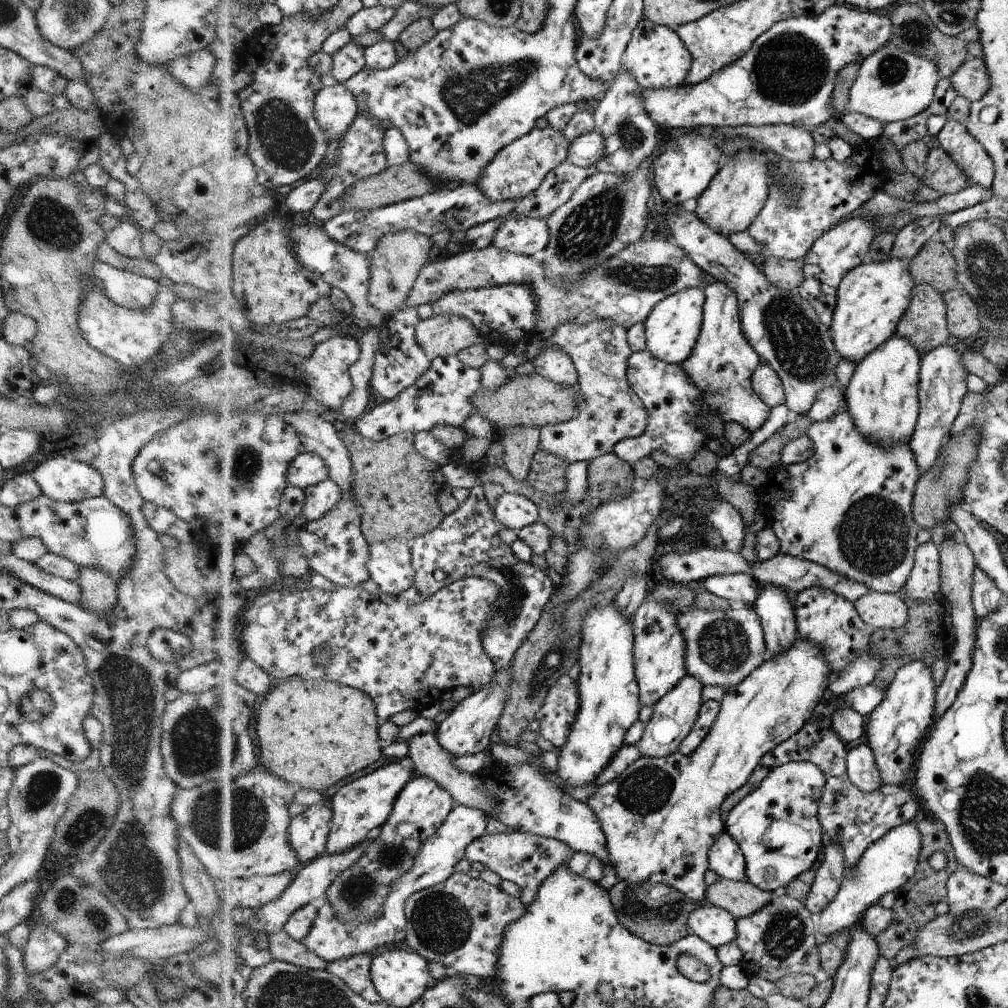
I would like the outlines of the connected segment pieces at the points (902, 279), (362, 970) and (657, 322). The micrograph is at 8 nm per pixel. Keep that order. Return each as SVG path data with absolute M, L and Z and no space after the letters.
M890 257L882 262L862 263L846 274L837 294L836 312L829 327L835 350L840 352L844 362L857 365L896 334L916 288L908 262L904 258Z
M406 942L392 944L392 946L384 946L374 954L362 954L362 956L354 956L354 958L338 959L336 962L330 963L329 971L338 975L345 980L358 994L361 994L370 1002L379 1003L384 1000L383 996L378 992L377 986L372 978L372 966L374 958L378 954L382 954L388 950L396 950L396 948L409 948Z
M686 288L661 301L644 322L647 349L656 358L667 363L680 364L686 361L700 340L701 326L704 324L704 306L704 288Z

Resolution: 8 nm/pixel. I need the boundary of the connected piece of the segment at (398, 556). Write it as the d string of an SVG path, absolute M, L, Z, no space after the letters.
M398 538L389 544L370 545L372 558L368 568L372 579L387 593L404 594L415 587L417 570L413 564L412 543Z

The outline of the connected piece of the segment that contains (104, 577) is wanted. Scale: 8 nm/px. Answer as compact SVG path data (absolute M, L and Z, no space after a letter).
M82 566L79 570L77 581L80 584L82 600L77 604L94 612L95 616L110 612L116 604L119 582L96 566Z

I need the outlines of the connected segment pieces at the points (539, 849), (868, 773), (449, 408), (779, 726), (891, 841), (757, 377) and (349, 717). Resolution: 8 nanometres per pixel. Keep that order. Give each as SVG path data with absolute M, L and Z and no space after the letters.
M522 831L502 832L502 834L487 834L477 838L469 846L467 858L469 862L482 862L486 868L498 874L501 880L510 880L520 889L521 901L530 906L536 901L538 890L558 866L565 866L573 857L574 851L564 842L554 838L535 834L526 834Z
M862 743L851 748L846 754L846 766L852 784L862 792L887 790L882 786L884 782L877 762L874 762L874 751L868 744Z
M458 355L437 358L432 368L416 382L416 386L406 388L400 396L379 404L363 414L355 423L356 428L369 439L376 442L392 438L401 432L432 432L440 424L464 427L466 420L474 411L472 395L479 392L480 369L466 366Z
M798 636L790 650L767 656L762 666L723 694L720 716L696 752L685 756L676 751L665 757L654 758L641 755L618 778L606 786L599 786L593 796L584 800L604 828L606 850L618 880L626 880L630 884L665 884L694 902L706 899L708 886L704 882L704 872L709 869L709 851L717 835L725 830L721 806L726 798L744 788L761 764L761 758L800 732L824 703L822 696L829 688L832 676L824 652L814 642Z
M906 822L894 830L890 830L882 838L875 840L860 857L856 868L850 872L850 876L843 876L840 883L839 894L826 906L826 910L815 916L816 932L814 933L817 944L830 938L828 934L838 934L844 928L854 926L868 910L880 902L880 898L886 892L895 892L906 884L916 870L920 850L922 850L922 835L916 826L916 822Z
M762 362L752 376L754 392L771 408L784 405L784 389L780 375L766 362Z
M289 678L258 707L255 734L261 766L304 789L326 791L344 778L387 760L380 734L382 723L374 698L364 690L328 678Z

